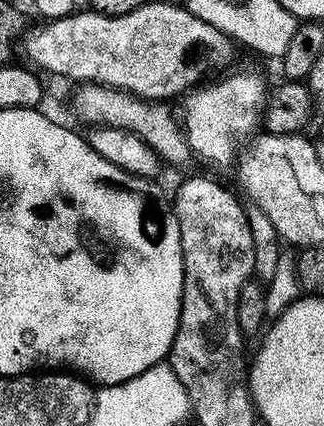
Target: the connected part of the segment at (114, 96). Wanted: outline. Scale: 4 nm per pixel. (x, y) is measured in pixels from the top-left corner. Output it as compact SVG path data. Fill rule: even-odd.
M86 84L78 88L72 100L75 116L84 123L84 126L100 127L114 126L115 129L126 129L151 146L153 151L168 165L184 165L191 161L188 140L185 139L181 125L172 118L172 112L162 102L143 100L139 96L130 95L118 88L106 87L103 84Z

